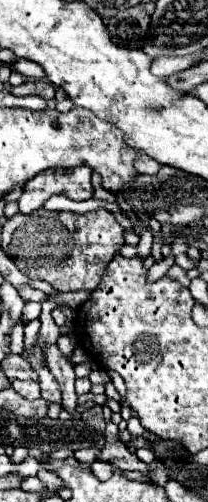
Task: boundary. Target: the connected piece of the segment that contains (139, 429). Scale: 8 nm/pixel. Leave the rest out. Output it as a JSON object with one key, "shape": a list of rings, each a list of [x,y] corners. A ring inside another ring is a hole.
{"shape":[[[132,416],[128,421],[127,421],[127,430],[132,436],[145,436],[149,437],[149,440],[155,440],[156,436],[148,431],[146,431],[139,419],[137,417]]]}

